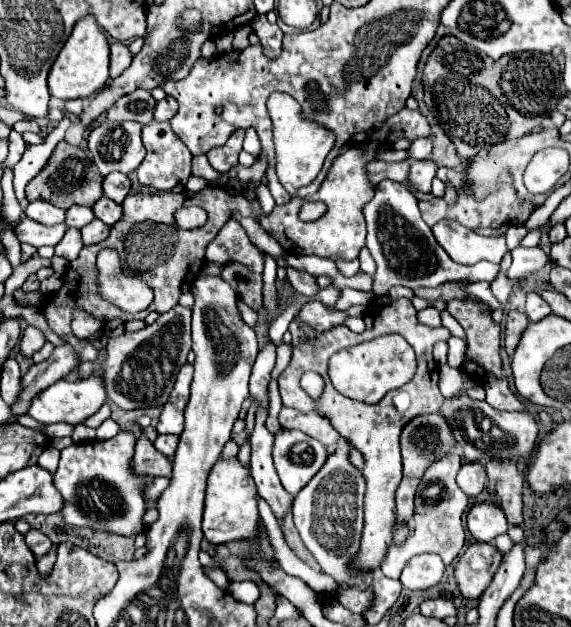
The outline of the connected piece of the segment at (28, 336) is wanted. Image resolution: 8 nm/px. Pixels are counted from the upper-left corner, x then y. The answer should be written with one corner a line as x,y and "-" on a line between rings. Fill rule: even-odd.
27,326
27,328
23,330
23,336
21,336
21,352
23,352
25,356
31,356
31,354
37,352
43,344
45,344
45,334
43,334
39,328

